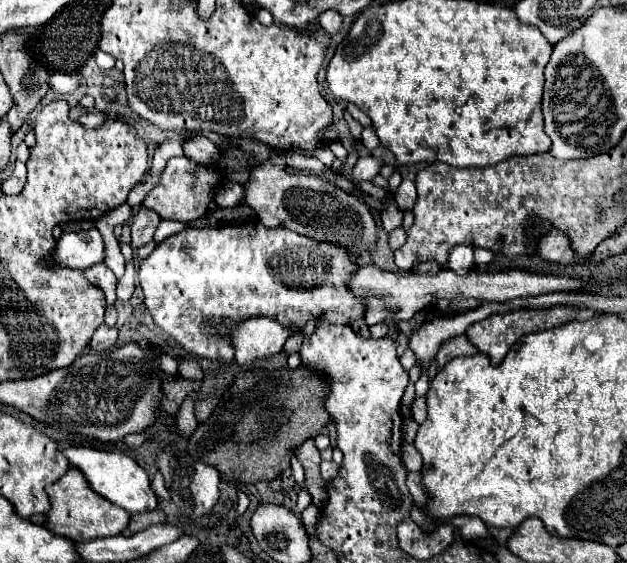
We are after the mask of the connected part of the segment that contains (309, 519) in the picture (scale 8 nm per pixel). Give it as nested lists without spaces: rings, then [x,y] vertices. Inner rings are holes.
[[[311,503],[305,510],[303,510],[302,514],[303,524],[307,530],[309,536],[315,536],[315,524],[317,518],[320,516],[319,508],[314,504]]]

